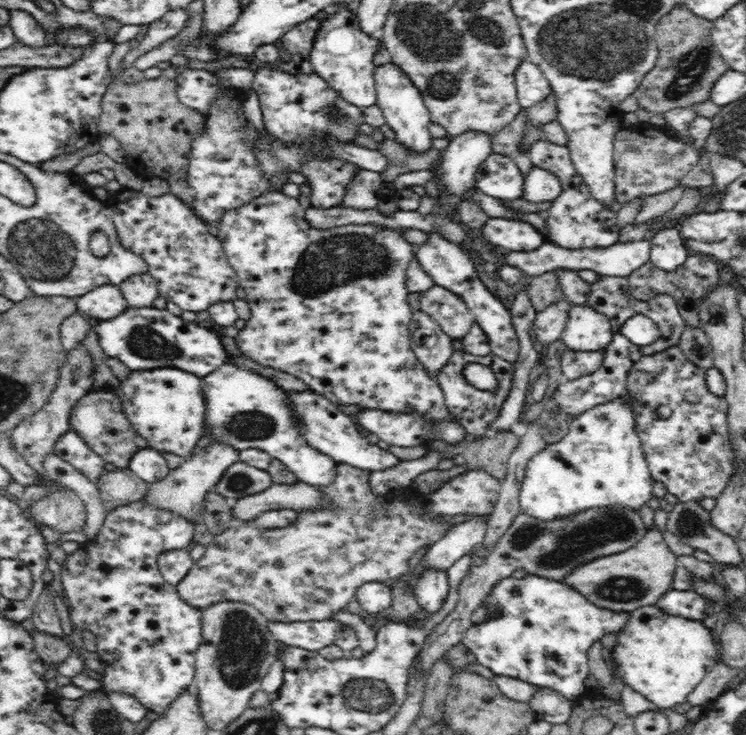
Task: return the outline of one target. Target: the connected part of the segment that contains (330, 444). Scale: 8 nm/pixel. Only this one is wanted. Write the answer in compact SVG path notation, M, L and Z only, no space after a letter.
M312 390L287 394L289 394L289 404L291 404L293 416L300 424L304 439L308 441L308 445L312 445L317 451L332 457L337 463L349 464L362 470L384 470L384 468L393 468L400 462L401 459L390 451L386 451L371 444L366 438L362 438L356 429L355 420L342 413L340 408L323 395L314 393Z

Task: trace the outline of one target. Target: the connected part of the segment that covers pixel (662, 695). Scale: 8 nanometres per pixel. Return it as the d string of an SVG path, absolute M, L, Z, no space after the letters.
M655 604L636 608L611 650L615 662L613 676L652 700L660 710L671 709L675 704L686 702L686 696L717 665L718 651L712 633L703 621L666 614Z

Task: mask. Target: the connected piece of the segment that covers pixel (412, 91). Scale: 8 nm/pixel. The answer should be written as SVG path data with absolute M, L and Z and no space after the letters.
M392 62L375 66L373 77L378 86L376 105L382 110L385 124L394 131L395 141L414 153L424 153L432 149L433 136L429 131L431 116L416 85Z

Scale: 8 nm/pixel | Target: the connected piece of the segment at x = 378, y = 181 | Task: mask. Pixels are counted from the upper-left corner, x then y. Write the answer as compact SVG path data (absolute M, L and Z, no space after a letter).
M360 169L349 180L341 206L355 208L356 210L370 210L383 200L379 193L380 186L384 184L379 172Z

